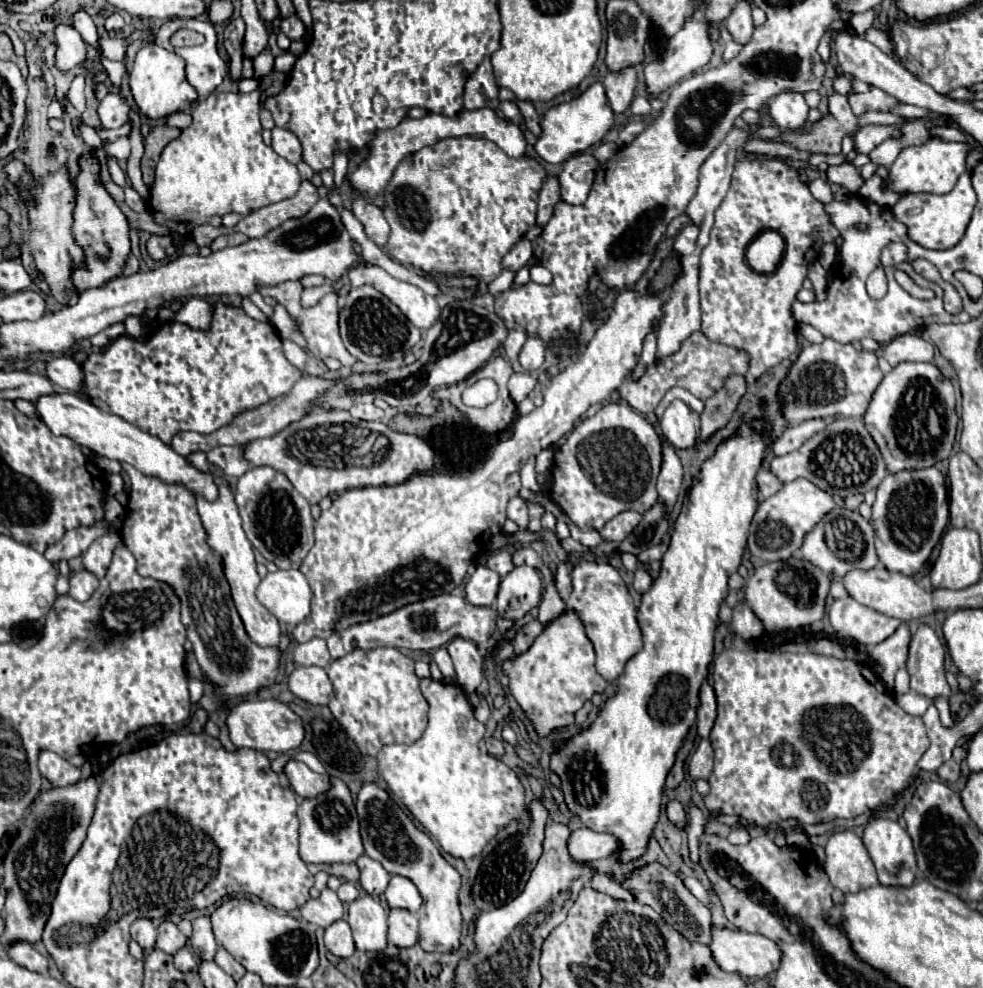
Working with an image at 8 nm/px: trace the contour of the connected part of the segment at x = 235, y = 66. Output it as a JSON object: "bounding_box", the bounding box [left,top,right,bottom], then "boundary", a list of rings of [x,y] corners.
{"bounding_box":[224,16,244,80],"boundary":[[[238,16],[234,20],[230,20],[230,24],[226,26],[224,30],[224,48],[228,52],[228,58],[230,58],[230,80],[240,80],[240,72],[242,72],[242,60],[244,60],[244,54],[242,54],[242,40],[244,40],[244,20]]]}

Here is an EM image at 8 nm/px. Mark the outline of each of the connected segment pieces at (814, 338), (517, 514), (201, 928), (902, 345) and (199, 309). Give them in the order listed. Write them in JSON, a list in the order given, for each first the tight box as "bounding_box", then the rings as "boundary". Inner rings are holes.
[{"bounding_box":[798,324,824,344],"boundary":[[[798,324],[798,332],[800,332],[808,342],[812,342],[812,344],[820,344],[820,342],[824,340],[824,336],[822,336],[816,328],[812,328],[812,326],[808,326],[808,324]]]},{"bounding_box":[506,496,528,530],"boundary":[[[516,496],[516,498],[512,498],[512,500],[508,502],[506,514],[508,514],[508,518],[514,520],[522,530],[528,528],[528,508],[526,508],[526,504],[524,504],[524,500],[522,500],[520,496]]]},{"bounding_box":[190,916,218,960],"boundary":[[[200,916],[192,922],[192,926],[194,926],[194,934],[190,938],[190,944],[192,944],[194,952],[198,954],[200,960],[214,960],[218,946],[216,946],[216,940],[214,940],[210,918]]]},{"bounding_box":[882,334,934,366],"boundary":[[[902,334],[882,346],[882,356],[896,366],[900,362],[932,362],[934,346],[918,334]]]},{"bounding_box":[176,298,212,330],"boundary":[[[190,298],[178,312],[176,312],[176,322],[188,324],[190,328],[204,330],[208,328],[212,320],[212,306],[202,300],[202,298]]]}]

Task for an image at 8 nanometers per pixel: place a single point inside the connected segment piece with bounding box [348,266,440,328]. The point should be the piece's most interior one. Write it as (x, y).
(422, 310)

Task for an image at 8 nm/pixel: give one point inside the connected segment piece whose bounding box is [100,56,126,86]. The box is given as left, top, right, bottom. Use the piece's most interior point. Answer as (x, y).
(115, 70)

